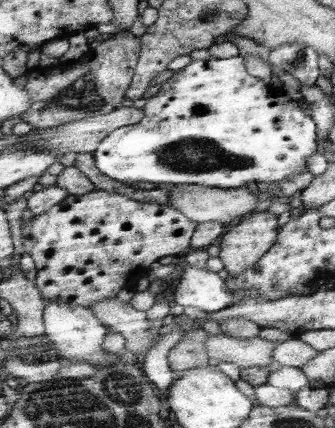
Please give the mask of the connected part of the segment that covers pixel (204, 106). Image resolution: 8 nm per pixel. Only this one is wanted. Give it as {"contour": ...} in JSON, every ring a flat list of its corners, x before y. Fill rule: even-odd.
{"contour":[[239,55,233,58,213,58,207,60,192,59,181,70,174,71,173,76,161,84,161,90,153,97,148,98,147,104,142,108,144,117,139,123,113,130,107,135,93,151,93,160,105,176,113,180,135,184,135,182,153,182,153,184,175,185,203,185,222,189,236,189,249,186,251,182,264,182,266,185,277,184,285,180,294,172,306,168,308,156,317,150,317,134,315,134,315,120,305,115,301,108,301,99,292,98,282,87,274,87,265,83,263,79,248,73,244,58]]}

